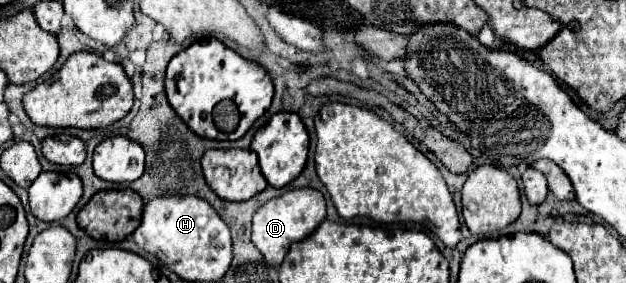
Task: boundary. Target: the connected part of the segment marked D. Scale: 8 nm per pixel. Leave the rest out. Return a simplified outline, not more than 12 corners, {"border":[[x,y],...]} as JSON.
{"border":[[291,189],[253,215],[253,245],[281,265],[325,221],[317,189]]}

